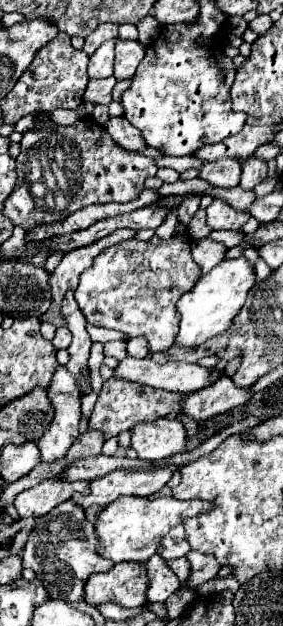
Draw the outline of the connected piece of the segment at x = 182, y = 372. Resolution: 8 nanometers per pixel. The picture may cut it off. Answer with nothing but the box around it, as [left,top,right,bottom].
[113,356,221,392]

